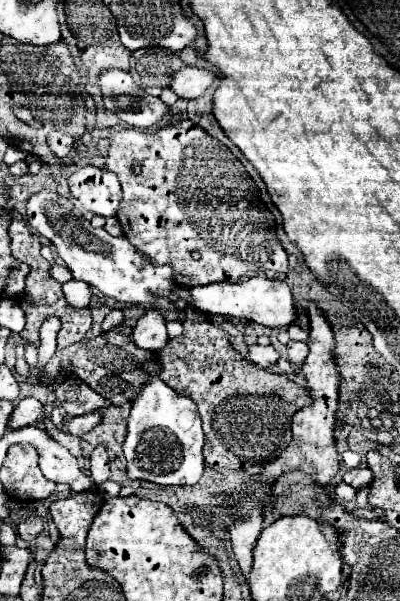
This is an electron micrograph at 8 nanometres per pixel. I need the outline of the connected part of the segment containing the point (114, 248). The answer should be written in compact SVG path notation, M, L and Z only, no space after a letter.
M39 191L29 197L27 221L41 237L53 243L57 255L65 261L75 279L97 287L103 295L113 297L121 303L139 303L147 307L139 323L132 326L131 338L137 347L159 351L167 343L169 337L165 329L165 317L159 309L155 309L155 299L163 293L169 293L175 287L171 265L151 263L147 255L131 247L125 235L113 237L105 229L91 227L91 223L79 213L79 209L75 209L71 203L67 203L53 191Z

